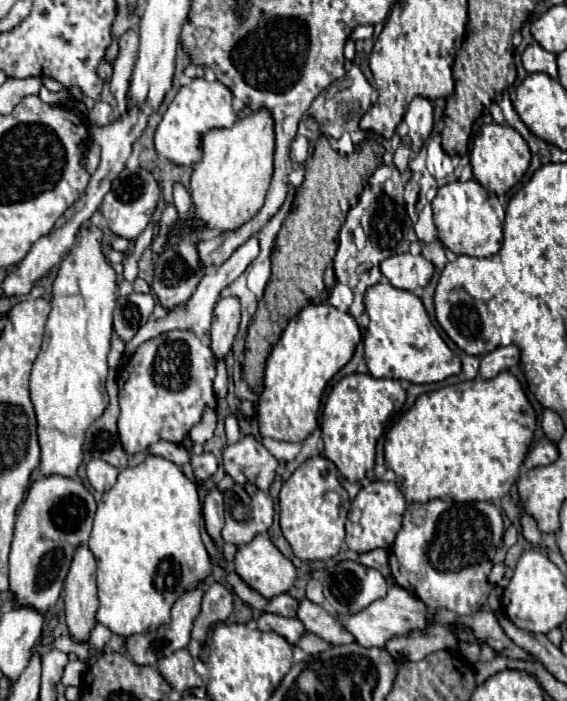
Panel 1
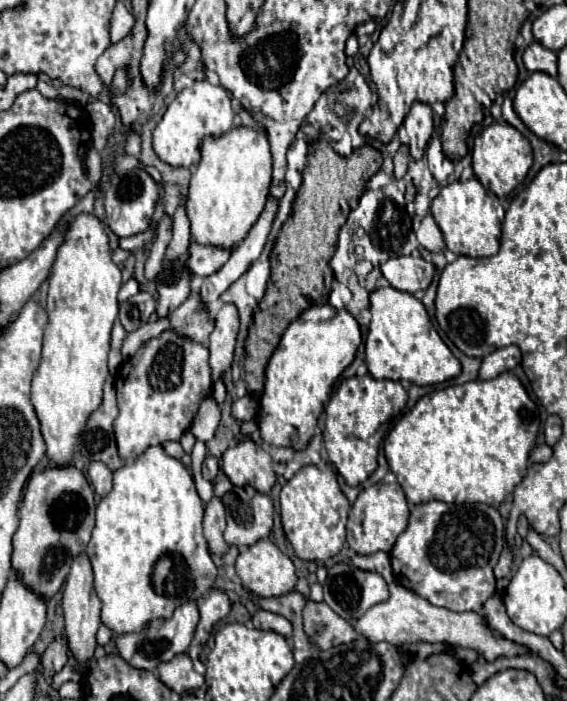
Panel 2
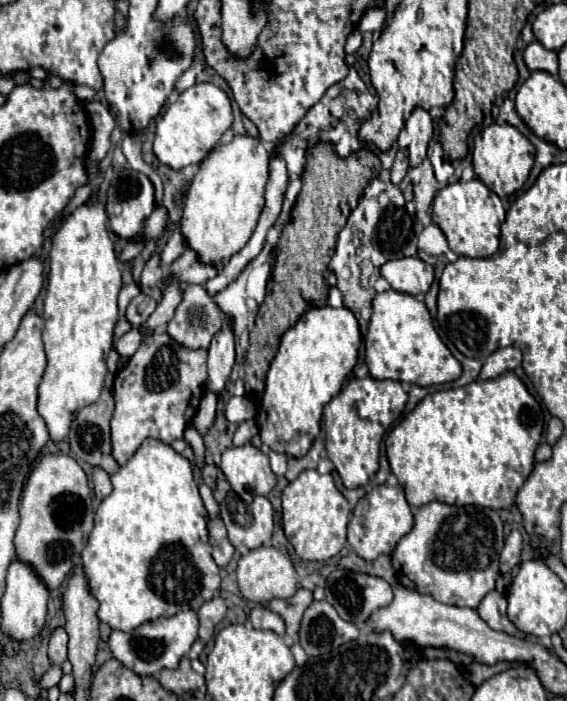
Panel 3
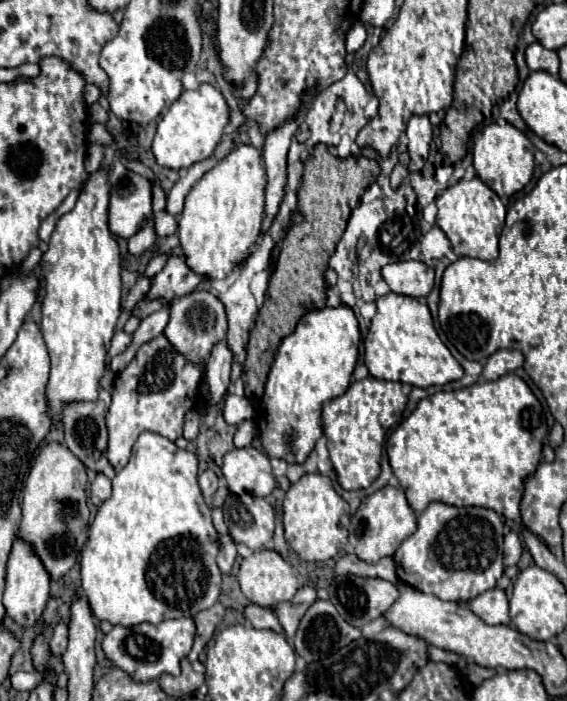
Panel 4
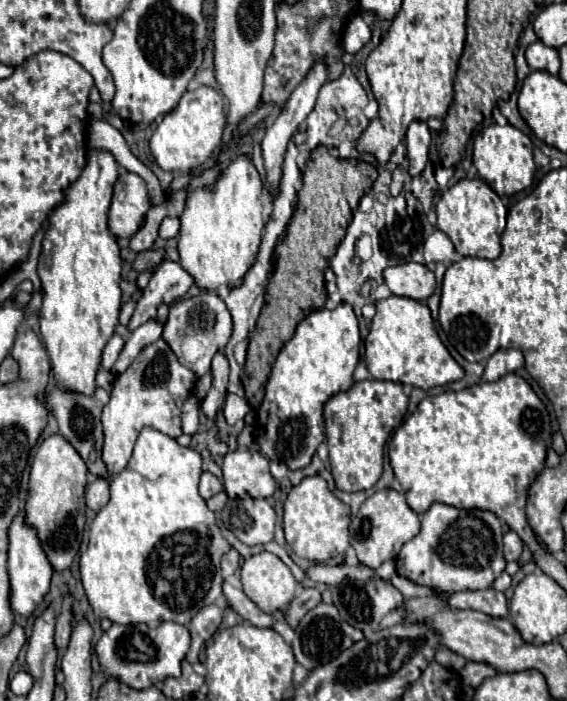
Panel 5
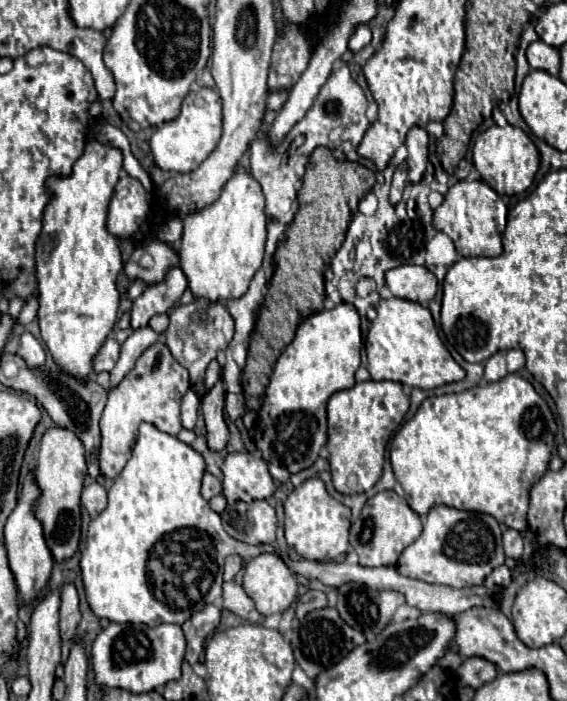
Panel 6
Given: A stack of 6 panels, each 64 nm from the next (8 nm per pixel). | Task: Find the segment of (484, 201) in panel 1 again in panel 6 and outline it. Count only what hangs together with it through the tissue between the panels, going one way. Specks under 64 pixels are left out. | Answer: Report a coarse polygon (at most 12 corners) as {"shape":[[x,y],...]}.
{"shape":[[460,180],[434,210],[462,256],[500,256],[509,209]]}

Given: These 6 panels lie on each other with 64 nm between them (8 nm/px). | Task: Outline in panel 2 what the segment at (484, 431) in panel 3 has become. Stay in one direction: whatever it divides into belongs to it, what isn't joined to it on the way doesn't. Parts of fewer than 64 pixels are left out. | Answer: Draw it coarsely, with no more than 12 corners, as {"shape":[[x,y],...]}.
{"shape":[[516,374],[422,396],[386,436],[410,504],[498,508],[540,414]]}

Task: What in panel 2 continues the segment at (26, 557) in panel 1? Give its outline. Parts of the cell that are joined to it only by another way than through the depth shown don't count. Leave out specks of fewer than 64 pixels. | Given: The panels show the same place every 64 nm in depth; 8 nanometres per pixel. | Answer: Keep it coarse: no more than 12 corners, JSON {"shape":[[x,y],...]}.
{"shape":[[74,464],[30,476],[12,570],[44,600],[94,528]]}

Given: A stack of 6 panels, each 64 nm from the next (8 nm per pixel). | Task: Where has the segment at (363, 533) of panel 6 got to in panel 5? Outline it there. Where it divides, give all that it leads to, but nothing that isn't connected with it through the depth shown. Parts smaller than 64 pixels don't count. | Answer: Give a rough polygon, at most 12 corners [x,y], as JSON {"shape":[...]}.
{"shape":[[386,488],[350,524],[360,564],[380,568],[420,532],[404,494]]}

